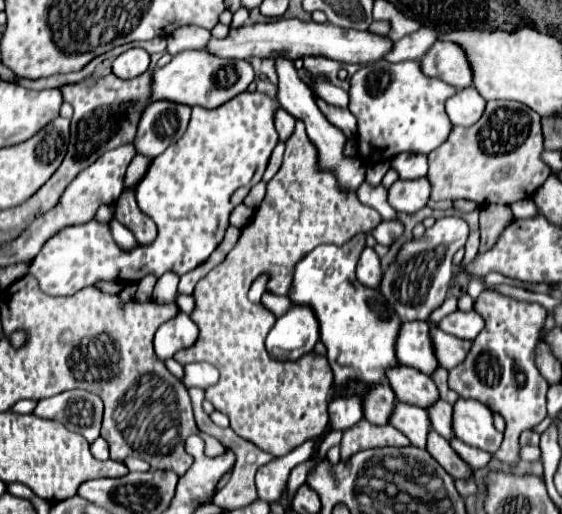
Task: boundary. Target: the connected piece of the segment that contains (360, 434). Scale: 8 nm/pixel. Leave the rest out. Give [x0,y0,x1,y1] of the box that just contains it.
[341,421,409,461]

